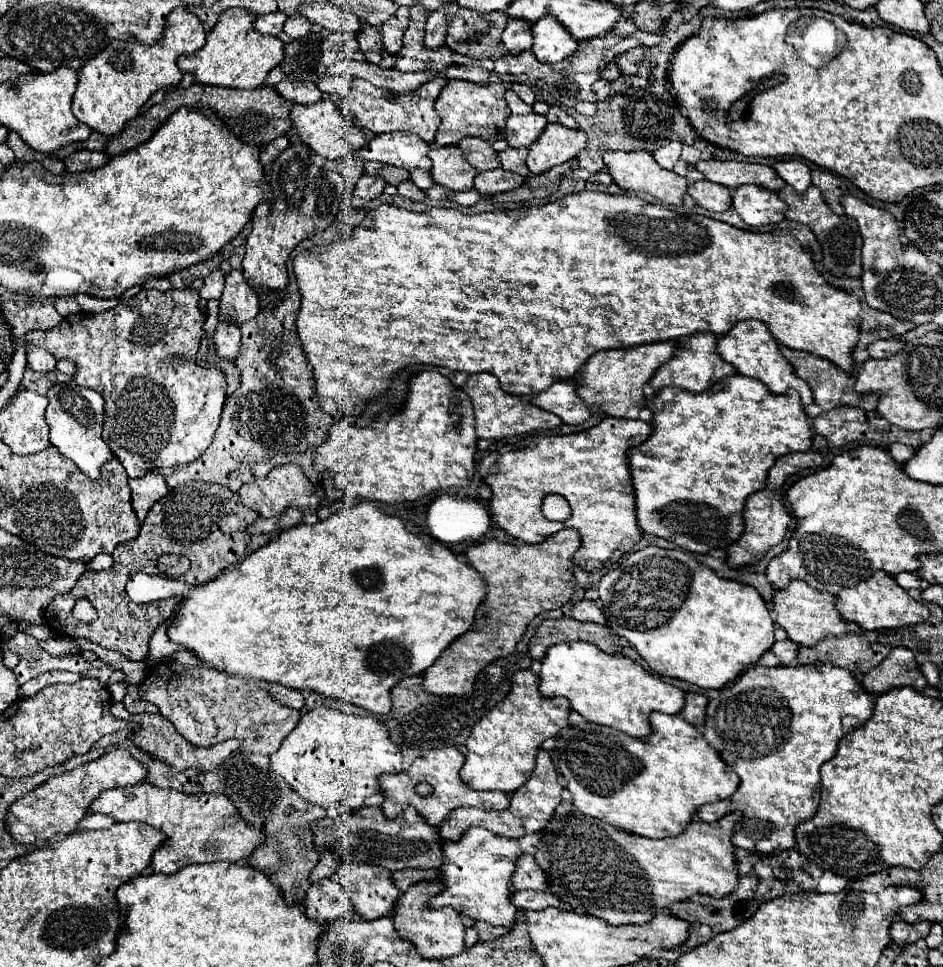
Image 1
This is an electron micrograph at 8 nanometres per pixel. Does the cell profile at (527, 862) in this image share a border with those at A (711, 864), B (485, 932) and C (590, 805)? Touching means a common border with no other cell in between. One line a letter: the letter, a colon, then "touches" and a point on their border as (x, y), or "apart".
A: touches (542, 871)
B: apart
C: apart

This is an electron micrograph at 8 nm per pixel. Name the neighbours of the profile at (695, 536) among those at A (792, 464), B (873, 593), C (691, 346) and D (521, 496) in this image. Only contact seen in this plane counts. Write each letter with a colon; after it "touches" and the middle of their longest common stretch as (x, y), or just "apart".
A: touches (761, 489)
B: apart
C: touches (693, 391)
D: touches (632, 478)

